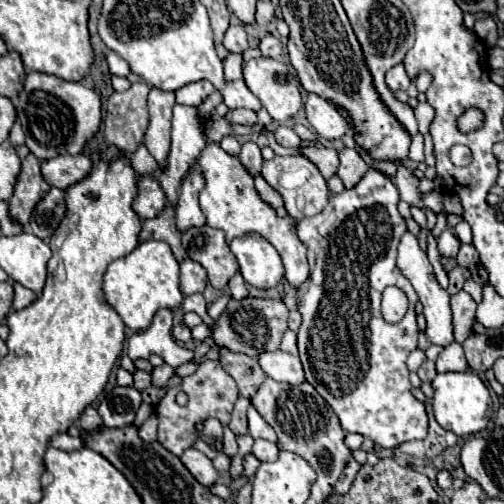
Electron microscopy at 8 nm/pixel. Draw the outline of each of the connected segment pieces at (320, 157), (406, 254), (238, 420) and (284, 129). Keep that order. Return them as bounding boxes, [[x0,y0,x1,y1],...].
[[298,145,340,179],[396,233,454,345],[230,397,250,435],[276,125,302,147]]

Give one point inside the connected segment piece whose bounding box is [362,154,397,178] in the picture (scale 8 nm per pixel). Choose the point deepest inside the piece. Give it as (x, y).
(389, 168)

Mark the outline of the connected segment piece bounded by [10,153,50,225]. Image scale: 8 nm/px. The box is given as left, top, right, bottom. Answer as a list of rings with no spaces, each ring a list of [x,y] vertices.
[[[30,153],[22,161],[22,171],[20,171],[14,195],[10,199],[10,215],[18,223],[28,225],[32,209],[48,191],[50,191],[50,185],[44,181],[40,173],[40,161]]]

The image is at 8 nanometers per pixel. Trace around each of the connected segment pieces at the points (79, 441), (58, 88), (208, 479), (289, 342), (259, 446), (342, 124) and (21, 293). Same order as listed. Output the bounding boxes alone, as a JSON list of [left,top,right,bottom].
[[50,433,84,451],[18,71,102,159],[180,449,218,485],[280,331,298,355],[252,439,278,461],[306,93,348,139],[14,283,30,309]]

